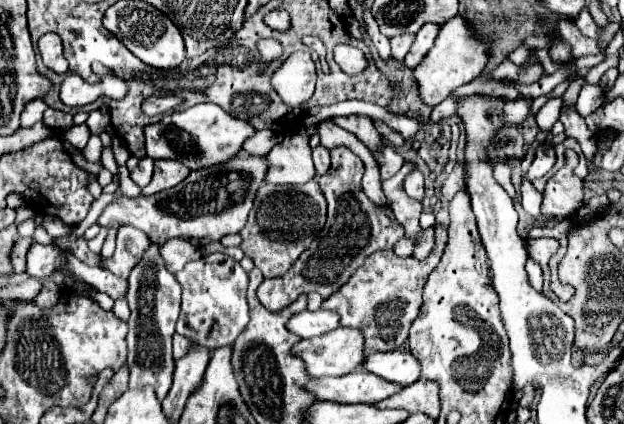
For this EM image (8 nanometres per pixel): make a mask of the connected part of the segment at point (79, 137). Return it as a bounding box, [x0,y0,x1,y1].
[58,125,91,149]

